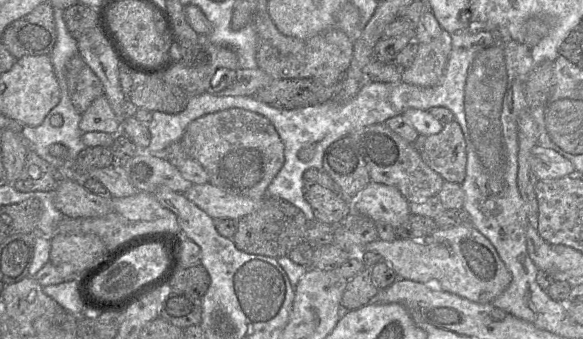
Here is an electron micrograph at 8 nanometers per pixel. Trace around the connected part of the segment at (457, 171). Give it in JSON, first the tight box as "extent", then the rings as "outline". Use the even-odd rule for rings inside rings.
{"extent":[413,121,466,184],"outline":[[[456,121],[445,124],[440,133],[419,135],[413,142],[425,164],[439,174],[444,182],[462,184],[466,176],[466,143],[460,125]]]}

